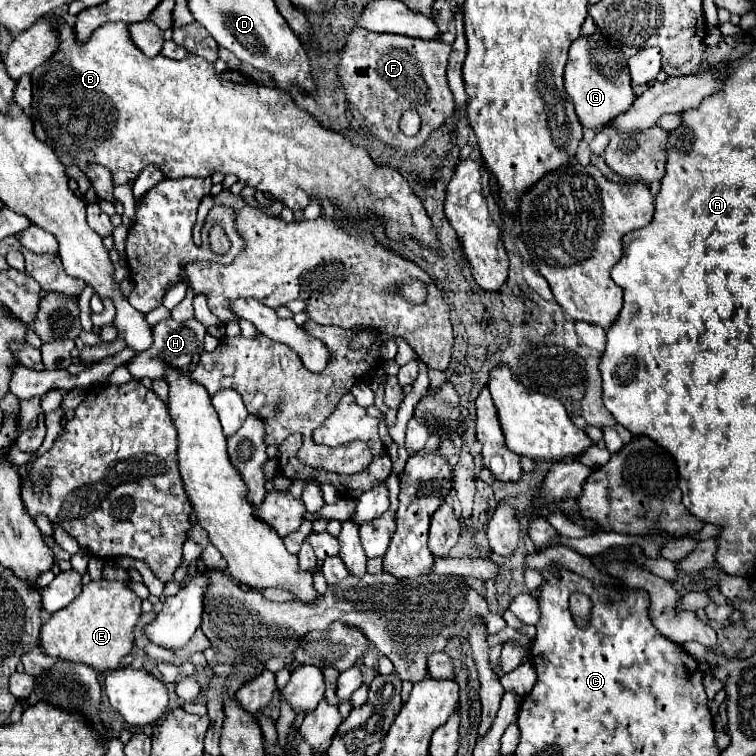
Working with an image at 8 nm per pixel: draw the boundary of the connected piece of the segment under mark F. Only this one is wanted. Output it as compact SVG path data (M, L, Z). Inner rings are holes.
M354 28L340 52L336 74L348 102L360 112L374 136L392 148L414 152L424 146L430 132L448 120L456 108L446 80L448 56L450 44L440 38L422 40L402 34L378 34L364 28ZM410 108L418 108L422 118L422 130L412 138L402 134L398 128L402 112Z

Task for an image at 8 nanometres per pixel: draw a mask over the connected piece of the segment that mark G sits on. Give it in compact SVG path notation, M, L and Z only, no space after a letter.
M602 34L580 36L570 46L570 56L564 68L564 86L574 102L576 114L584 128L600 130L616 116L626 112L634 102L626 58Z

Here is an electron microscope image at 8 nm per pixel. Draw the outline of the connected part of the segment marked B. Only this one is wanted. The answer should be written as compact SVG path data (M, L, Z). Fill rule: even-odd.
M56 18L54 20L54 30L58 34L58 40L60 40L60 46L58 50L40 66L36 68L36 72L32 72L32 110L30 110L30 118L34 122L34 134L38 140L42 140L44 144L52 146L54 152L58 152L62 164L74 164L78 168L82 168L88 160L90 162L98 162L102 166L106 166L110 172L112 172L112 178L114 178L114 186L120 186L120 184L128 184L132 180L136 180L136 176L142 172L142 168L146 168L148 164L156 164L158 168L162 168L164 176L166 178L184 178L184 176L210 176L214 172L220 172L220 174L236 174L244 184L248 186L254 186L256 190L260 192L270 192L274 200L282 200L288 208L292 210L298 210L298 208L306 208L306 204L310 202L312 196L316 196L320 202L324 198L330 198L332 202L340 202L344 206L344 210L348 212L350 218L356 218L356 216L364 216L368 212L374 212L378 214L384 222L386 222L386 234L390 240L402 240L404 236L412 236L416 240L420 240L422 244L430 246L430 248L438 248L438 242L436 242L436 232L432 230L432 224L424 212L424 206L420 204L418 196L414 196L412 188L408 186L408 182L392 168L382 168L382 166L376 166L368 152L358 148L358 146L352 146L348 140L344 140L340 134L336 132L330 132L326 128L320 126L320 122L310 116L308 112L300 110L290 96L286 96L284 90L280 88L266 88L258 82L254 82L252 78L248 78L246 74L238 72L238 70L230 70L230 76L226 74L216 74L214 66L208 64L206 60L200 60L200 56L192 56L188 54L184 60L170 60L162 54L158 54L156 58L148 58L144 56L144 52L140 52L140 48L132 42L130 38L130 32L128 32L128 24L124 22L114 22L114 24L104 24L100 26L88 42L78 42L76 40L76 32L74 32L74 26L70 26L64 18Z

